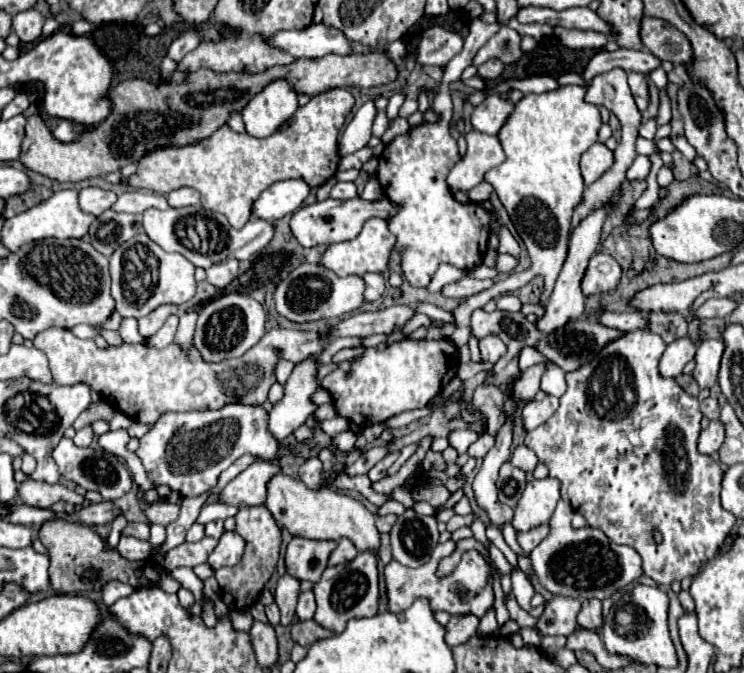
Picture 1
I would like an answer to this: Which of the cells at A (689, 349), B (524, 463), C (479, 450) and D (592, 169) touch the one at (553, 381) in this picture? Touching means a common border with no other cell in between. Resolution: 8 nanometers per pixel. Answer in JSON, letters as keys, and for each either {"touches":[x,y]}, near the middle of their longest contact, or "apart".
{"A":"apart","B":"apart","C":"apart","D":"apart"}

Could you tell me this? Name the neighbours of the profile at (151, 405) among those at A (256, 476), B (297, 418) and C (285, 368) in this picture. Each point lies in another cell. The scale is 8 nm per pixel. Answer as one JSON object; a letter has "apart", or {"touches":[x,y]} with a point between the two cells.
{"A":"apart","B":{"touches":[307,357]},"C":{"touches":[277,360]}}

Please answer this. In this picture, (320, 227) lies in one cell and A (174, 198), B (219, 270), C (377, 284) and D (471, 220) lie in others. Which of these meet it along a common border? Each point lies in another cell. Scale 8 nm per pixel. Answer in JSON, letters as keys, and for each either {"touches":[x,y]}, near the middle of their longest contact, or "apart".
{"A":"apart","B":"apart","C":"apart","D":{"touches":[393,201]}}

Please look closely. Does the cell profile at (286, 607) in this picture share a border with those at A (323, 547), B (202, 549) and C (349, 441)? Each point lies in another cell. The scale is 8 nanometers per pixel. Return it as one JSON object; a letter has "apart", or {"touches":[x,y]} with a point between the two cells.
{"A":{"touches":[293,576]},"B":"apart","C":"apart"}

